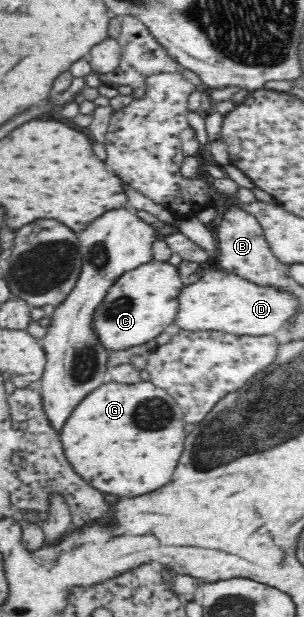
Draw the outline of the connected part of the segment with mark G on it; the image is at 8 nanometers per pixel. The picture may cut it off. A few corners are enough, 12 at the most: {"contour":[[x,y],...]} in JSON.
{"contour":[[151,381],[75,406],[66,459],[105,494],[171,482],[186,424]]}

